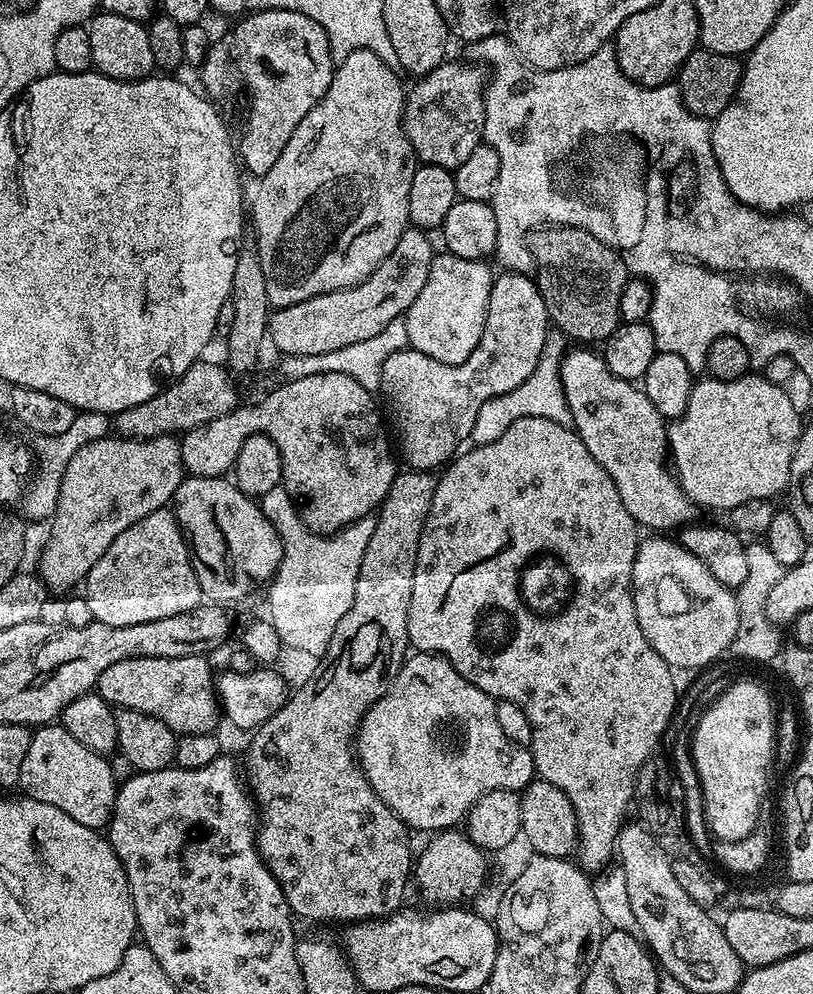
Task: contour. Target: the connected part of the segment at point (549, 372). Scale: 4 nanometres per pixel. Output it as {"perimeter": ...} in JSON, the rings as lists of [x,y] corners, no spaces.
{"perimeter":[[[549,335],[546,346],[542,346],[542,358],[538,358],[538,366],[534,366],[534,374],[522,382],[514,390],[502,394],[498,398],[490,398],[482,410],[478,410],[478,418],[474,418],[474,430],[470,440],[473,445],[498,442],[518,418],[550,418],[550,422],[558,422],[558,426],[572,428],[570,410],[566,406],[566,394],[560,381],[560,363],[564,360],[566,340],[563,335]]]}

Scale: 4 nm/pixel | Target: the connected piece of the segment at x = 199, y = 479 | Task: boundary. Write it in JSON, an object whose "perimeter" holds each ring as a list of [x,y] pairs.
{"perimeter":[[[185,475],[174,497],[174,511],[180,530],[184,533],[184,541],[188,543],[188,550],[192,554],[194,574],[198,578],[200,595],[205,601],[231,605],[231,600],[242,599],[259,584],[267,585],[276,575],[283,554],[279,534],[270,519],[266,518],[261,505],[241,488],[237,488],[231,479]]]}

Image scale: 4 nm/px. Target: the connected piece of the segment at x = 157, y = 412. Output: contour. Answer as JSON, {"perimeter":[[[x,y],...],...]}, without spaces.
{"perimeter":[[[208,358],[197,360],[167,388],[154,394],[154,398],[146,398],[146,402],[138,402],[138,406],[130,406],[130,410],[115,413],[115,431],[129,440],[149,440],[183,434],[214,418],[222,418],[222,414],[233,412],[238,407],[236,384],[232,381],[234,376],[223,363],[220,364],[211,364]]]}

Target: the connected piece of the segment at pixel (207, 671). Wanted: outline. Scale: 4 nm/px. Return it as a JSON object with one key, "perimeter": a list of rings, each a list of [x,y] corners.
{"perimeter":[[[183,656],[182,658],[126,658],[126,662],[114,662],[107,670],[102,670],[95,691],[111,704],[113,709],[129,708],[142,714],[150,714],[175,732],[177,737],[190,734],[212,732],[218,720],[218,693],[214,683],[214,672],[204,656]]]}

